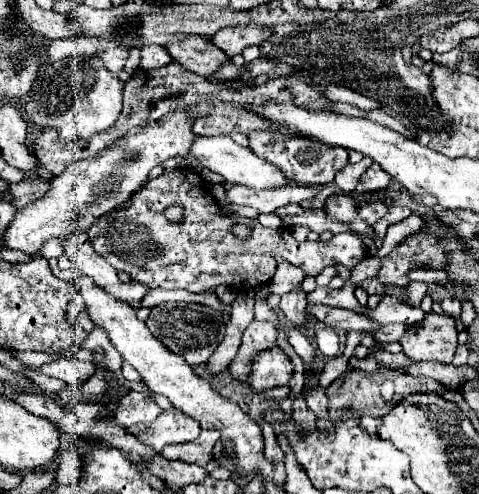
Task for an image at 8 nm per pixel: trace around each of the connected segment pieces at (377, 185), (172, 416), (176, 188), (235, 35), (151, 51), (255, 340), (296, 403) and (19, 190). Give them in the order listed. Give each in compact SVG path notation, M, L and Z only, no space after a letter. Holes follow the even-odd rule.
M371 164L365 174L361 176L359 180L359 186L357 186L357 192L363 194L363 192L377 192L377 190L385 190L387 184L389 184L391 176L379 168L379 164Z
M173 408L169 412L163 412L155 421L143 423L146 428L152 428L151 432L143 432L139 438L147 446L151 446L157 453L161 448L169 444L181 444L181 442L191 442L197 439L201 433L199 422L189 416L185 416L181 410Z
M189 168L167 170L159 178L149 180L143 190L131 196L129 202L107 212L99 218L101 226L101 256L117 270L127 272L133 280L147 288L183 288L189 292L215 290L219 284L243 286L253 290L269 284L277 270L273 256L285 258L289 264L299 266L307 276L317 276L325 266L343 264L347 268L357 266L365 256L363 242L351 234L335 234L329 242L297 242L286 227L263 228L259 220L241 216L223 216L215 198L201 176ZM173 204L185 206L183 224L171 224L163 216L165 208ZM233 224L251 224L251 238L237 240L231 234Z
M257 24L223 28L211 38L211 44L221 48L227 56L235 56L235 54L241 54L243 48L247 48L247 46L261 44L263 40L267 40L269 34L271 34L271 28L257 26Z
M143 46L141 48L141 68L143 70L157 70L171 64L171 54L165 46Z
M253 320L245 328L239 352L237 352L235 360L229 366L231 376L237 378L237 380L245 380L245 376L249 374L247 370L249 370L249 364L251 364L253 356L257 352L275 348L275 346L277 346L277 342L275 342L275 326L271 322L257 322L257 320Z
M297 394L293 398L293 420L297 426L305 428L305 430L313 430L315 428L315 414L307 408L303 394Z
M45 178L21 181L19 183L6 181L6 183L8 184L8 190L15 199L13 205L17 210L21 210L27 206L29 202L35 202L35 200L41 199L41 196L49 190L49 180L45 180Z

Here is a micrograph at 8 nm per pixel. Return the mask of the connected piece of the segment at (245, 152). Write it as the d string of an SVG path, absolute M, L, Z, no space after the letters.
M197 136L195 144L191 146L191 154L199 158L207 170L221 174L229 184L241 184L253 190L275 190L291 184L291 180L281 172L281 168L275 168L275 164L271 164L269 160L255 156L247 146L235 144L229 136Z

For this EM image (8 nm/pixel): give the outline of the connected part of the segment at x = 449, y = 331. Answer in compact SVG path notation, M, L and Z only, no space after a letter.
M429 312L421 322L405 328L399 344L403 346L403 354L415 362L435 360L451 364L457 350L457 334L453 318Z

